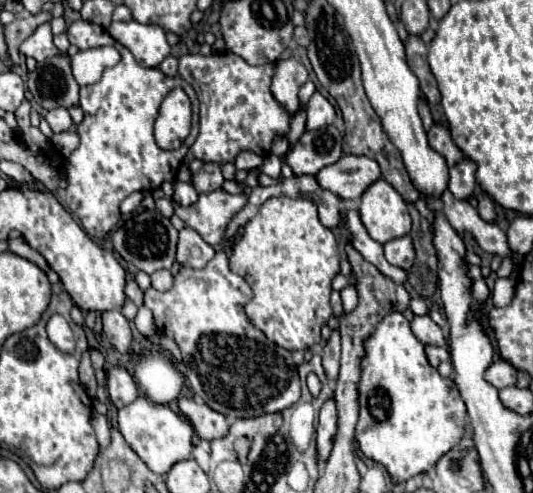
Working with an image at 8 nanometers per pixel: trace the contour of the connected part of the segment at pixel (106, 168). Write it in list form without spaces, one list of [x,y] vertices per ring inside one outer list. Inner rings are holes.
[[[78,19],[66,33],[70,43],[80,51],[112,45],[122,55],[118,65],[104,69],[98,83],[80,89],[80,107],[84,111],[84,121],[78,125],[80,145],[68,159],[64,159],[62,167],[68,185],[58,189],[58,199],[76,219],[80,219],[84,231],[90,237],[101,239],[118,223],[118,205],[124,197],[134,191],[156,191],[164,181],[176,181],[178,167],[198,135],[198,97],[194,87],[180,75],[170,77],[158,67],[138,65],[132,53],[114,41],[100,25]],[[172,87],[182,87],[192,101],[192,131],[180,149],[164,151],[154,141],[152,125],[158,115],[160,101]]]

